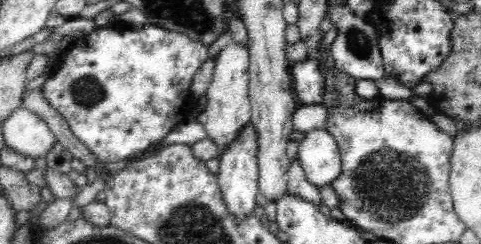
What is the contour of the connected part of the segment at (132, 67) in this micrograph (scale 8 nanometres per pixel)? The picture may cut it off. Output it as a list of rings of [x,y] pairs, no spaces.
[[[154,25],[141,26],[140,28],[131,28],[113,30],[113,28],[107,27],[93,27],[93,30],[89,35],[83,35],[79,38],[73,39],[72,44],[68,49],[61,52],[57,58],[58,65],[57,70],[54,70],[47,78],[44,83],[39,87],[41,95],[47,99],[49,105],[55,110],[59,111],[59,114],[69,123],[71,132],[89,149],[91,154],[95,155],[99,159],[99,163],[103,162],[111,164],[111,162],[117,162],[124,159],[129,159],[137,156],[141,152],[150,150],[151,145],[157,145],[171,132],[178,124],[187,122],[192,109],[192,97],[191,83],[193,76],[203,66],[203,62],[208,58],[208,48],[199,41],[189,38],[186,34],[178,32],[171,32],[164,28],[157,27]]]

